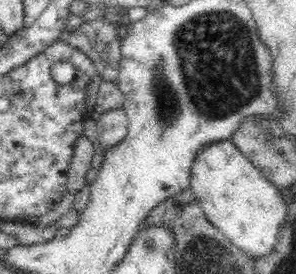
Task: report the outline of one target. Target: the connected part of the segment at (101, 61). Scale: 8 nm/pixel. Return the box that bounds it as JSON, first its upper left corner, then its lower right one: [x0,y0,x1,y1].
[59,19,121,84]

